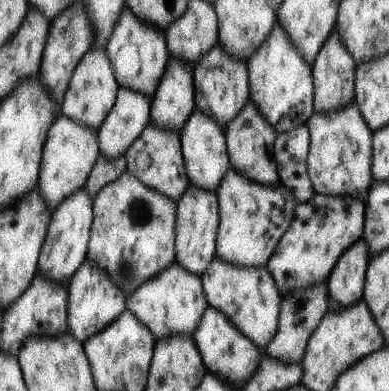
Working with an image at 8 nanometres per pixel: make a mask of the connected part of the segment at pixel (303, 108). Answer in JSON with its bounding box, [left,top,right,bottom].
[246,16,315,134]

